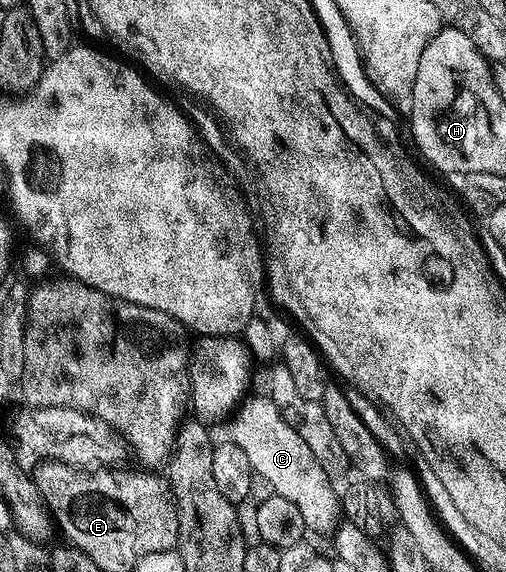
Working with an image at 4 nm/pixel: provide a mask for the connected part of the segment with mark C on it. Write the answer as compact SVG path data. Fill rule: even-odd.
M249 396L239 406L238 412L232 417L237 416L232 421L230 440L246 451L253 473L262 475L274 487L275 493L290 499L290 503L298 507L305 530L331 534L342 521L341 494L336 494L332 486L335 484L328 473L322 471L322 463L314 459L302 435L298 435L298 431L294 431L294 427L282 419L280 409L272 402L271 396L263 396Z

